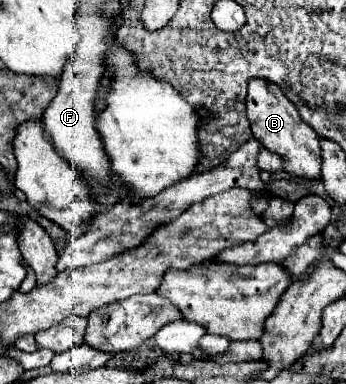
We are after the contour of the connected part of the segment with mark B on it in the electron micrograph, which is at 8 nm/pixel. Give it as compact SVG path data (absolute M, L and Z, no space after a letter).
M253 77L249 79L249 93L247 93L247 119L253 129L253 137L257 137L269 151L281 153L289 165L285 165L287 173L307 179L321 177L321 151L319 151L319 137L301 117L297 107L287 99L281 87L273 85L267 79Z

